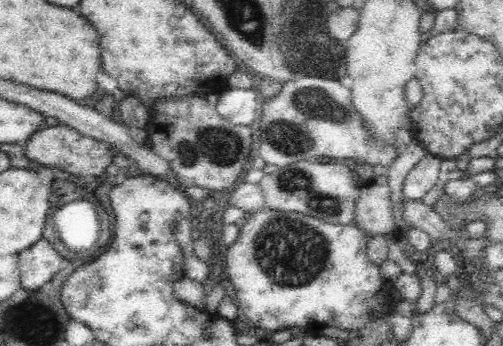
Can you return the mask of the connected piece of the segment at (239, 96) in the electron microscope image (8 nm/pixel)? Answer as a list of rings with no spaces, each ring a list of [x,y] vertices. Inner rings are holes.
[[[230,88],[220,92],[217,113],[234,125],[256,125],[258,98],[252,89]]]

